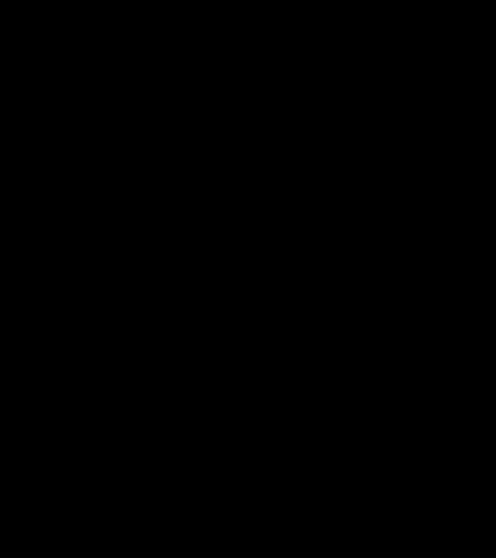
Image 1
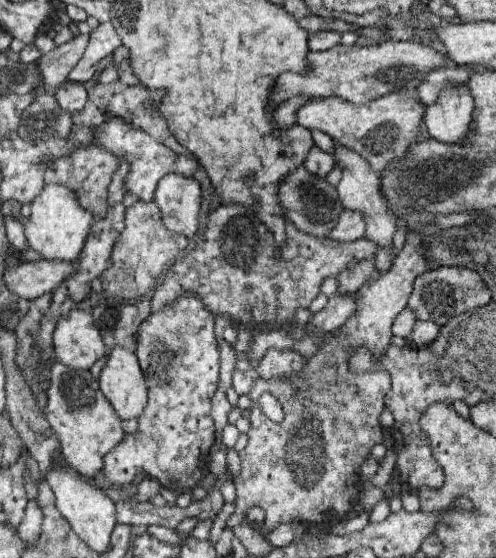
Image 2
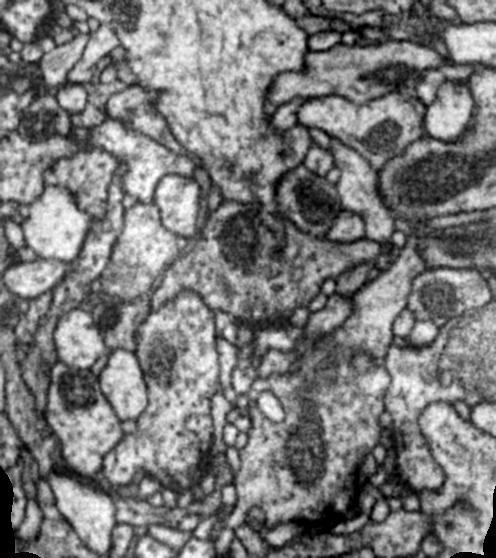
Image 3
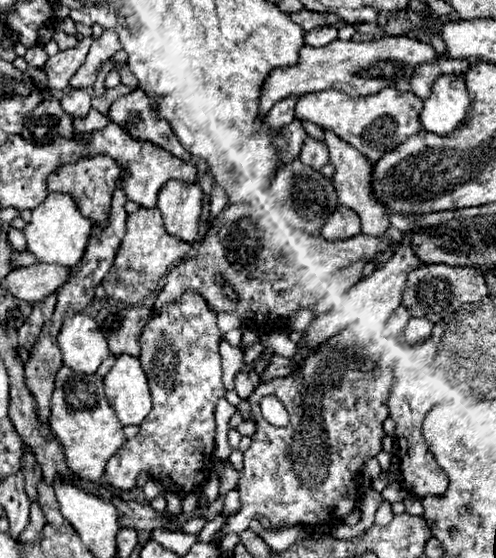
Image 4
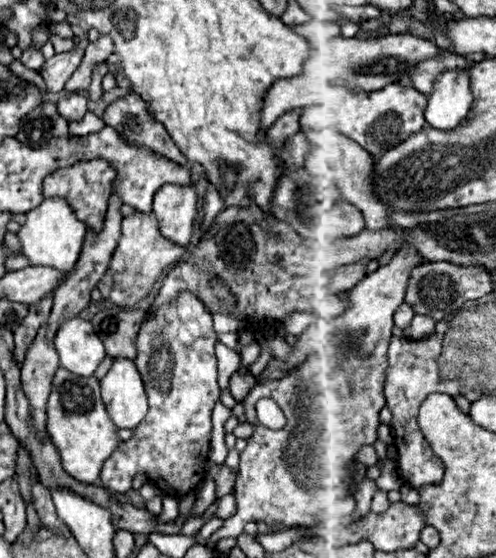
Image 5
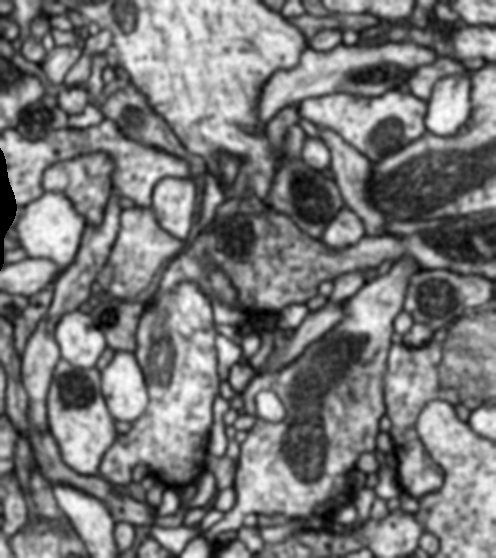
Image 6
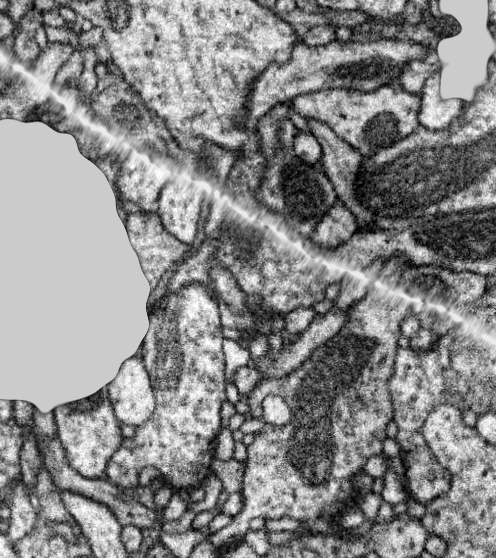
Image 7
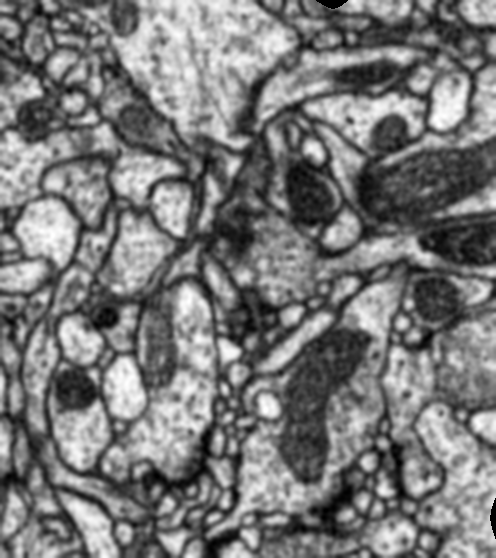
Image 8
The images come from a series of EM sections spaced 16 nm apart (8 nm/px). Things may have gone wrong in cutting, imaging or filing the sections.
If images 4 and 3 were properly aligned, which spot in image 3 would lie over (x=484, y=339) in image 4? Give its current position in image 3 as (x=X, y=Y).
(x=488, y=344)

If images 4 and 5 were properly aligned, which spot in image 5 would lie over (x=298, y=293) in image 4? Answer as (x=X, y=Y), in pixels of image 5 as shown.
(x=294, y=297)

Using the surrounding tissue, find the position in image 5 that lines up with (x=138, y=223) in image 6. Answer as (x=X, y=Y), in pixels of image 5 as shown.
(x=138, y=230)

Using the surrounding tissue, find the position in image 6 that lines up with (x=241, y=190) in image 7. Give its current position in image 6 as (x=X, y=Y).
(x=249, y=193)

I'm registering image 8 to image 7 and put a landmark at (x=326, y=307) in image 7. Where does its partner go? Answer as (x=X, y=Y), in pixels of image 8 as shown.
(x=319, y=303)

